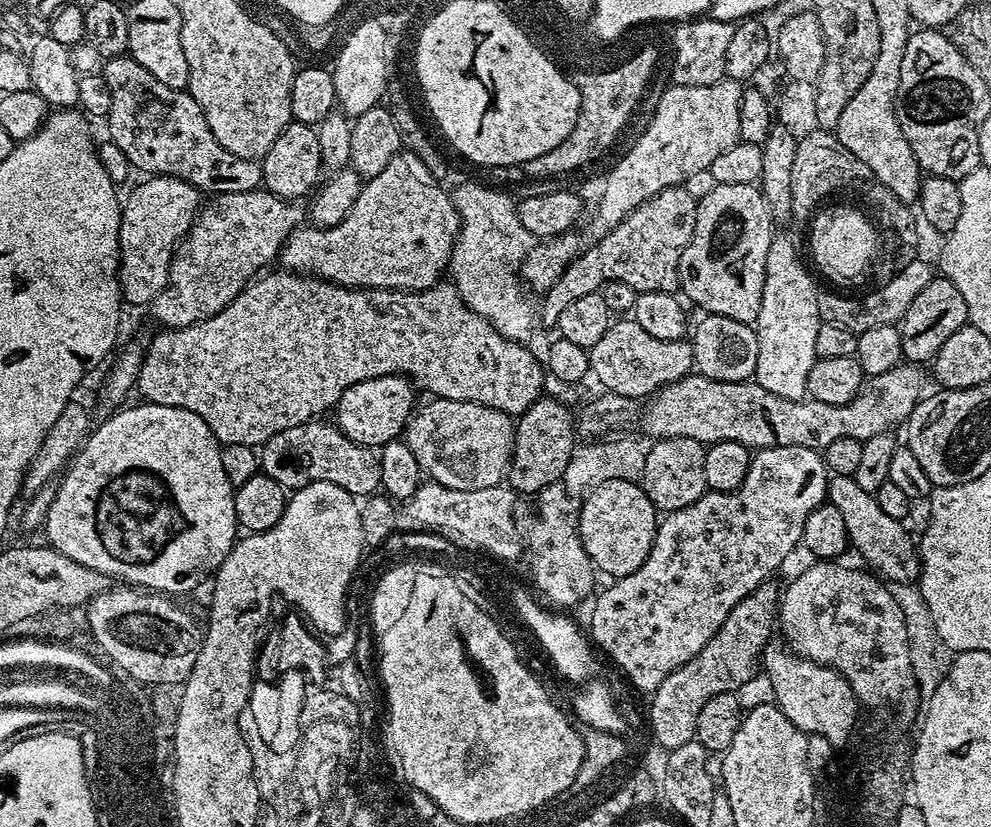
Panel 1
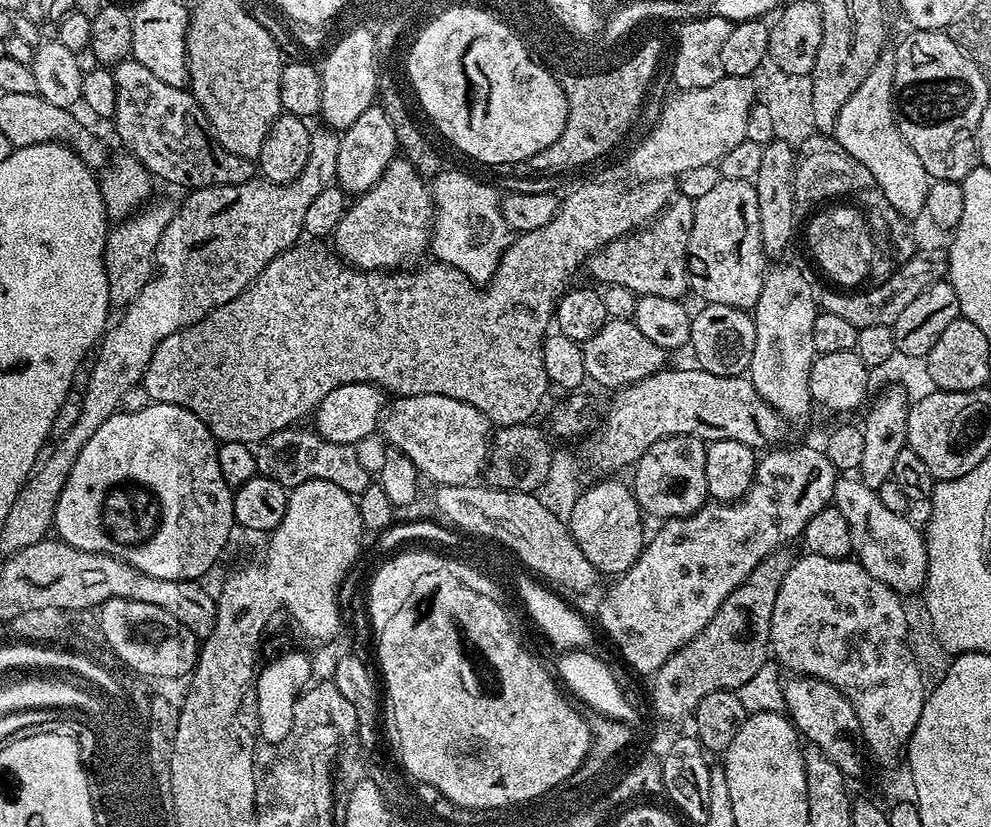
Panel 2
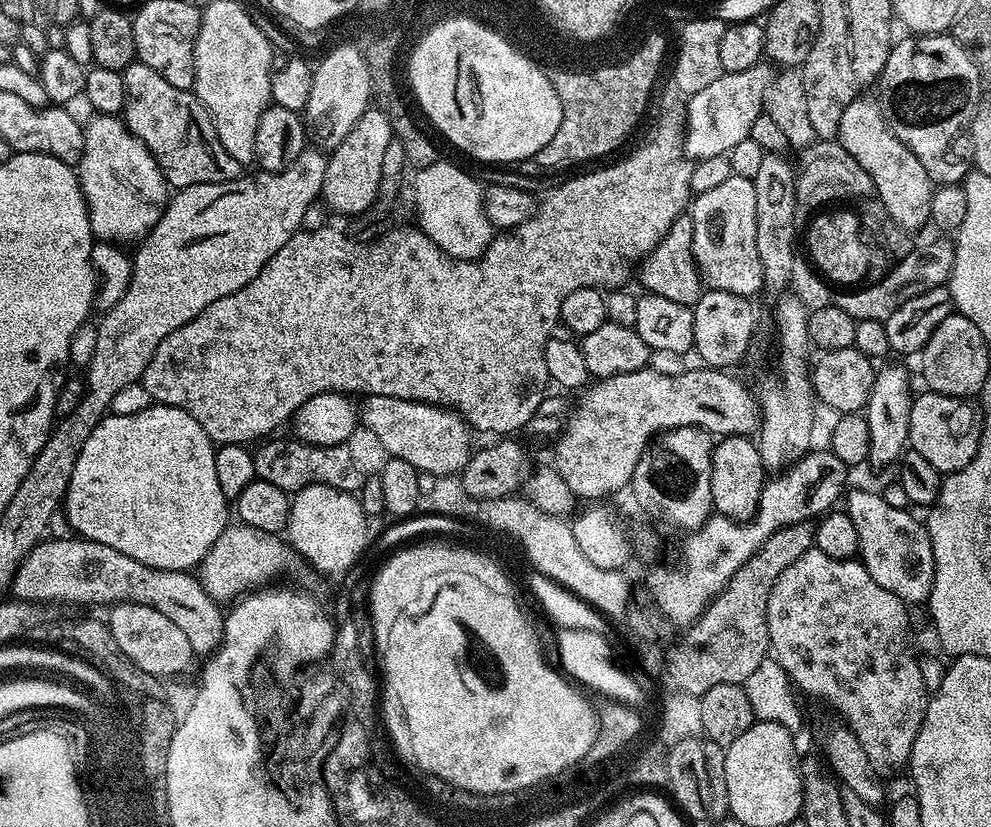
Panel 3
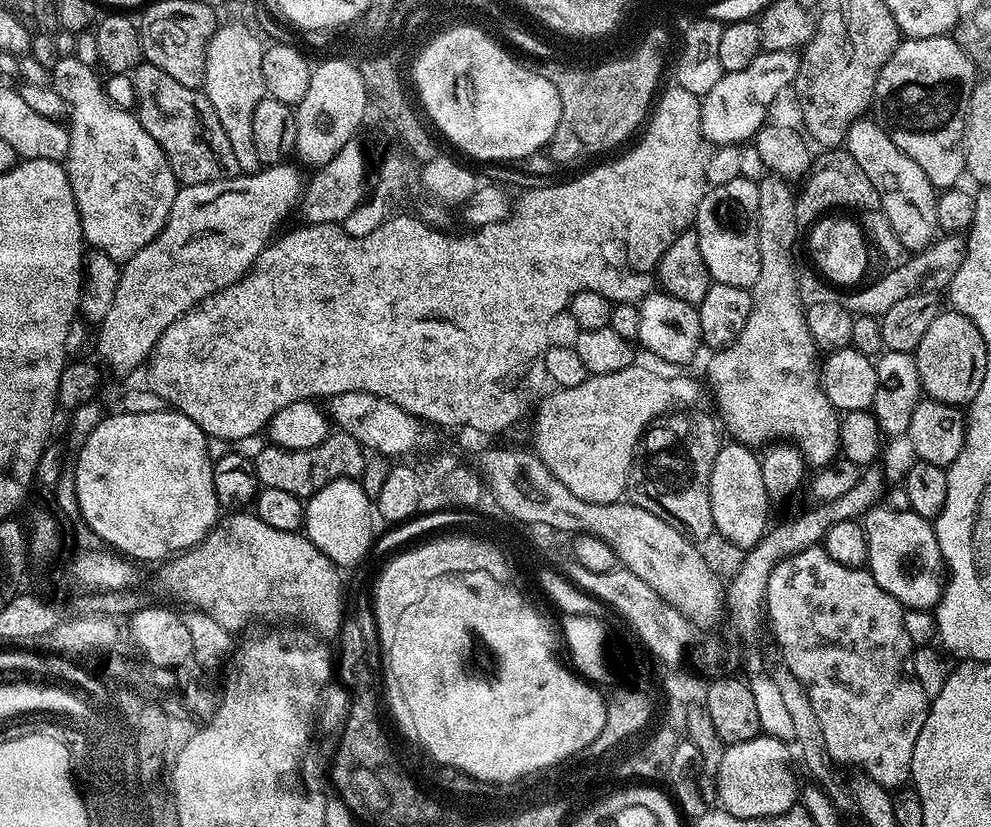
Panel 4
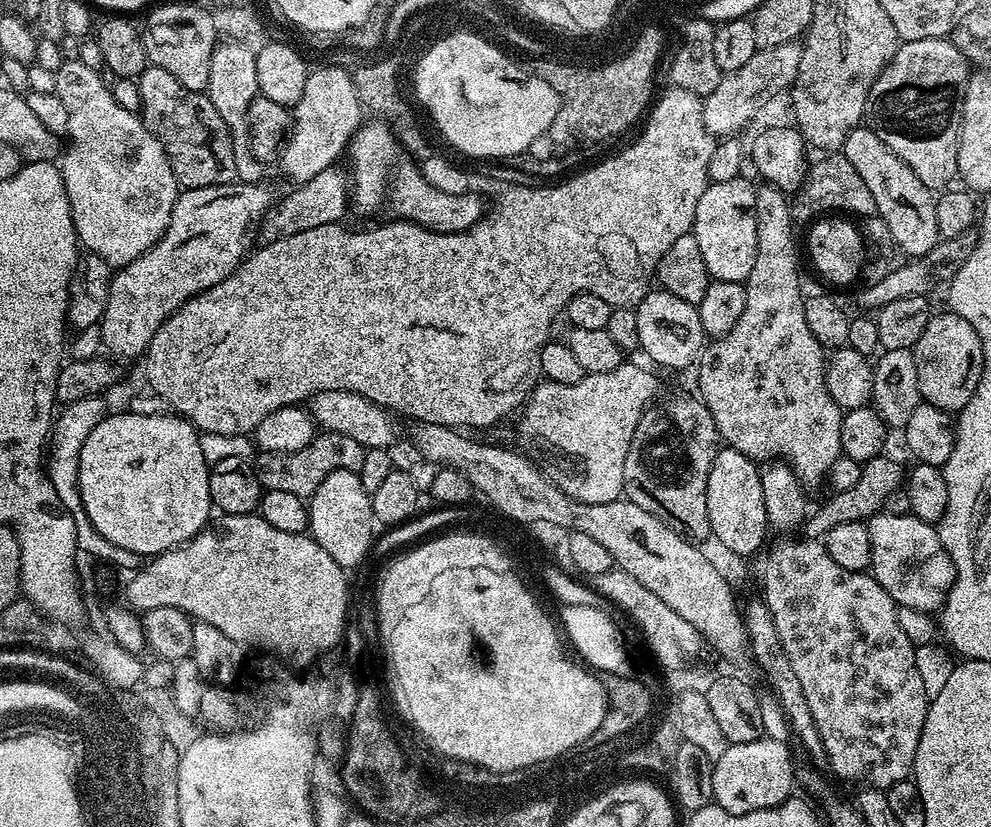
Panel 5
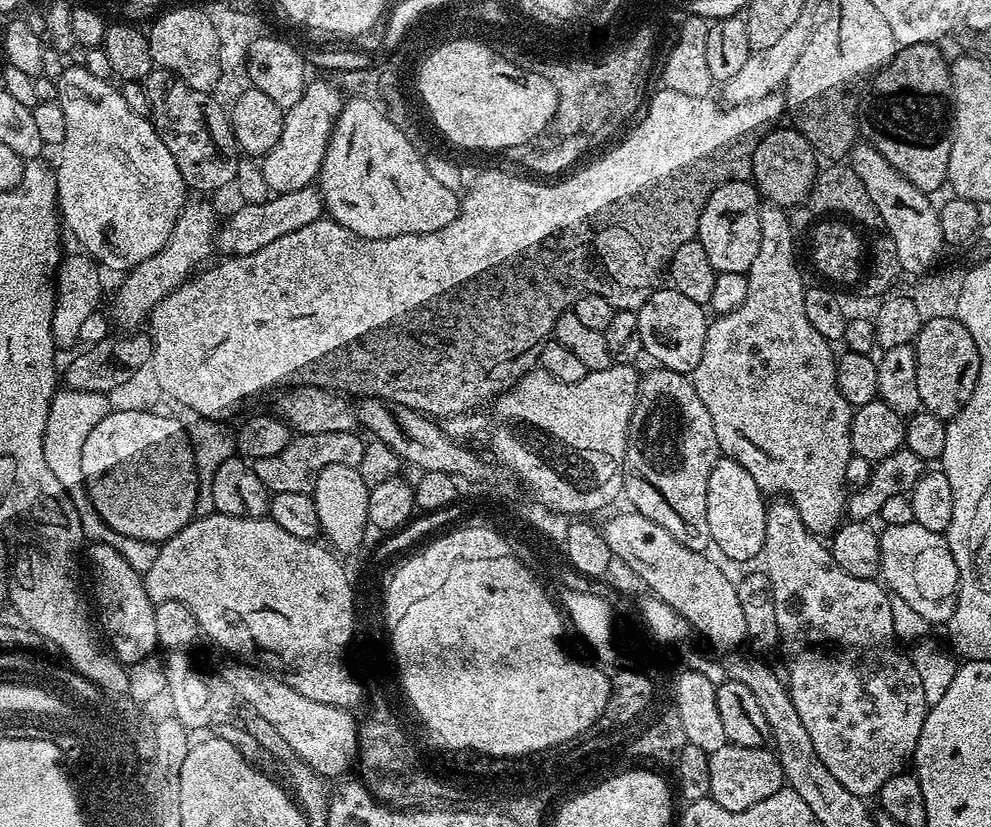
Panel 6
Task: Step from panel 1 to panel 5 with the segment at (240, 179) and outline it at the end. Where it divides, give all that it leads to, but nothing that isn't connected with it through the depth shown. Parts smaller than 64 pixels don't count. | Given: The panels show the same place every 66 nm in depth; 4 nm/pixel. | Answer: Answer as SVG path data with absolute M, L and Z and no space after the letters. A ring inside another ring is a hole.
M151 66L140 73L138 83L142 94L139 115L149 128L150 134L154 134L154 137L164 147L179 187L181 189L201 188L202 186L233 183L236 180L236 171L234 170L232 135L228 132L226 122L222 122L222 114L218 114L218 110L214 110L214 102L210 102L208 95L204 92L186 90L186 86L182 86L182 82L178 82L178 78L174 78L174 74Z

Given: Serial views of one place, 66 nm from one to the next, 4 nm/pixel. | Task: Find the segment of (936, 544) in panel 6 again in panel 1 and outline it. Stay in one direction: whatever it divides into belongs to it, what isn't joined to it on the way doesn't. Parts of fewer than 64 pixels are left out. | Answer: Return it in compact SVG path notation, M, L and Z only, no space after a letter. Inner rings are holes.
M833 475L828 481L827 503L832 504L842 514L848 531L848 543L865 560L873 573L879 574L889 583L913 583L920 579L920 553L917 541L912 540L905 525L899 520L882 514L875 495L862 490L855 476Z

